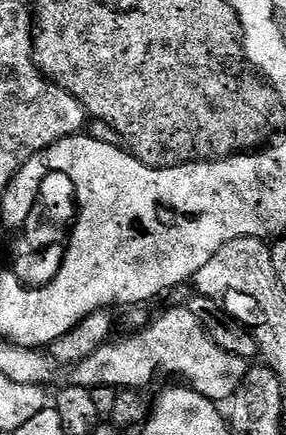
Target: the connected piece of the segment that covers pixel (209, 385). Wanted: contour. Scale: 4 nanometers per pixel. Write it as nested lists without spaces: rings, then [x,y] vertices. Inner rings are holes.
[[[187,307],[170,308],[158,317],[156,314],[145,328],[136,330],[132,335],[125,335],[129,337],[122,341],[110,340],[94,354],[72,366],[68,370],[68,384],[94,391],[100,391],[104,385],[110,385],[113,391],[145,391],[160,373],[166,373],[169,377],[177,377],[173,379],[180,379],[208,401],[228,402],[243,383],[251,368],[250,362],[239,355],[231,355],[231,351],[223,351],[219,343],[209,338],[199,318]]]

